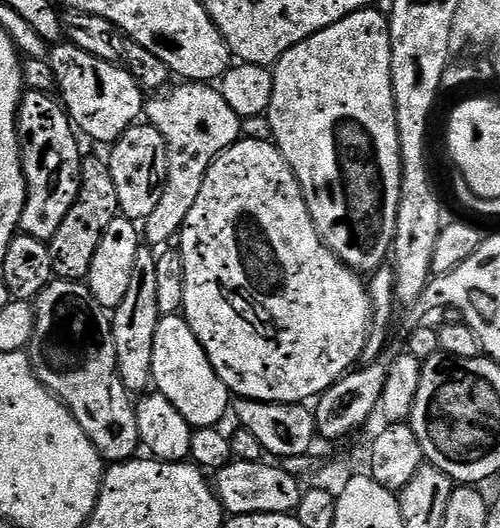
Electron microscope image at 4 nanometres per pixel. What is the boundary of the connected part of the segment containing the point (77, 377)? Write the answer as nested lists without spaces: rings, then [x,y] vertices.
[[[75,279],[52,280],[52,284],[37,295],[34,300],[36,309],[36,333],[30,344],[32,370],[44,382],[44,386],[71,411],[72,416],[82,425],[82,429],[96,450],[109,464],[124,463],[141,450],[138,433],[138,417],[133,396],[126,389],[118,369],[118,349],[114,345],[113,316],[109,308],[103,307],[88,288],[87,282]]]

